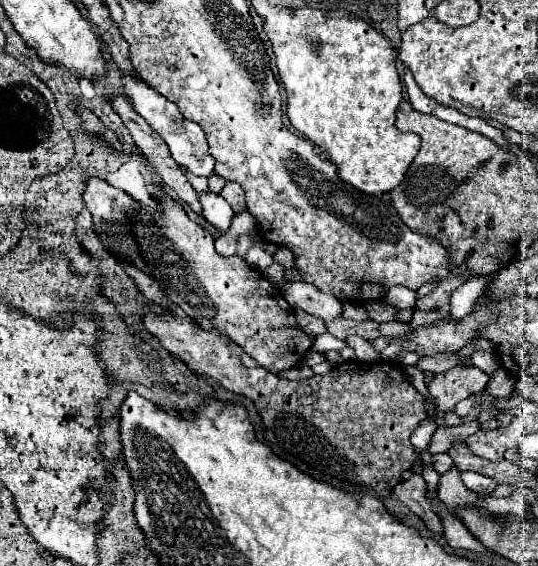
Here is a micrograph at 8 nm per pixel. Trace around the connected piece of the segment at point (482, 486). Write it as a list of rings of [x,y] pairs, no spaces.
[[[462,472],[462,482],[466,488],[470,488],[478,494],[492,494],[500,486],[490,476],[482,476],[476,472]]]

